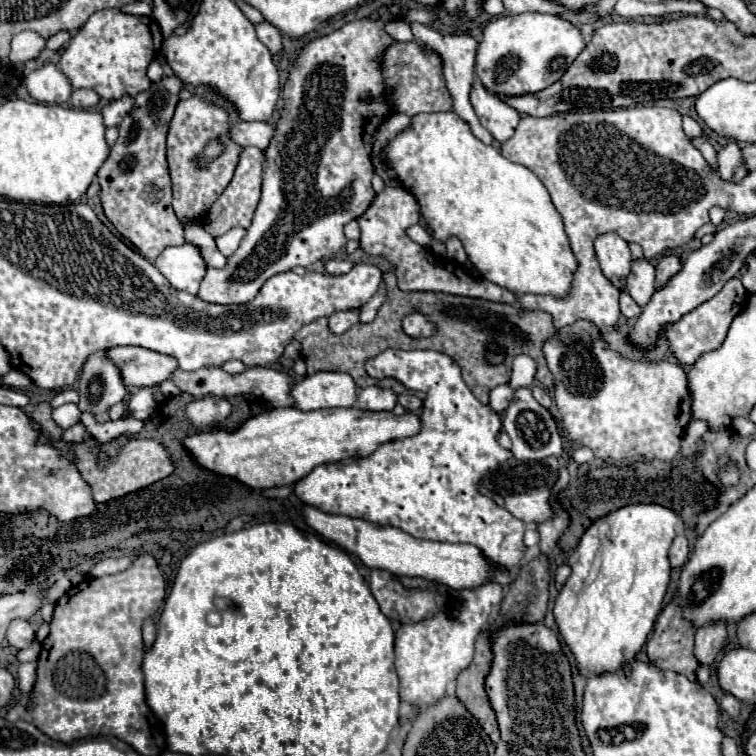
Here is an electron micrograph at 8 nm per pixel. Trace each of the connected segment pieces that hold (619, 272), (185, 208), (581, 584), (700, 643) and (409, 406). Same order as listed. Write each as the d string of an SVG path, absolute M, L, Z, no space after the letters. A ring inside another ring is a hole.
M609 232L595 240L595 252L603 270L603 276L617 288L623 290L627 284L627 274L631 272L631 252L629 244L617 234Z
M193 96L177 104L175 116L169 126L169 136L167 136L167 162L169 162L171 182L173 182L173 210L183 226L197 224L197 220L207 214L211 204L223 194L223 190L233 178L233 172L237 168L239 154L243 148L231 142L231 138L227 138L229 128L231 128L231 122L229 122L227 110L201 96ZM213 138L219 138L225 144L225 152L217 160L213 160L207 168L199 168L195 164L195 156L201 154L205 144Z
M631 504L613 510L611 514L607 514L607 518L599 518L599 522L593 522L585 530L583 538L579 540L579 546L569 556L571 576L561 588L553 608L557 626L567 646L575 654L581 674L587 676L589 672L615 672L623 664L631 662L645 644L647 634L655 624L655 618L663 608L661 602L671 580L667 552L673 538L677 536L677 524L679 516L673 510L667 510L665 506Z
M723 620L719 622L707 622L705 626L697 628L695 634L695 656L701 664L713 664L723 640L727 636L727 624Z
M409 394L409 396L399 396L399 404L401 404L405 410L409 410L409 412L419 412L421 406L423 406L423 400L419 400L417 396Z

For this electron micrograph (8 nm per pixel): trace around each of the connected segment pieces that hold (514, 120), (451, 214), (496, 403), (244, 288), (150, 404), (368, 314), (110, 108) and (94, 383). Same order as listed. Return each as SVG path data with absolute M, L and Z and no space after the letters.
M475 80L471 90L471 106L479 118L479 122L493 134L497 142L505 142L515 132L519 124L519 112L507 106L501 98L489 94L479 80Z
M421 112L421 114L415 114L411 118L411 126L405 128L401 134L397 134L395 138L391 138L387 142L387 146L383 148L383 160L387 160L391 170L395 170L395 178L399 180L399 184L405 186L405 190L411 192L417 202L421 202L421 216L425 218L425 222L431 228L431 232L435 232L435 240L447 242L447 238L457 236L461 240L465 252L469 254L471 264L481 272L481 276L485 280L489 280L489 282L493 282L493 284L497 284L501 288L507 288L507 290L515 292L517 296L519 294L527 294L527 292L531 292L531 294L551 294L551 296L557 296L557 298L567 296L567 292L571 288L573 272L577 268L577 260L575 260L575 256L571 252L569 238L567 238L567 234L563 230L563 220L561 220L559 212L555 210L555 206L553 206L553 202L549 198L547 188L543 186L543 182L529 168L503 158L497 148L479 142L479 138L475 138L471 134L471 128L467 126L467 122L463 122L463 118L459 118L459 114L455 114L455 112L429 112L429 114Z
M503 384L503 386L497 386L491 390L491 400L489 400L489 406L497 412L497 414L503 414L513 398L515 390L511 390L511 386Z
M363 18L349 22L327 36L315 38L303 48L283 86L283 110L275 138L265 150L269 164L263 172L261 200L255 210L253 224L237 252L227 258L223 268L207 268L197 298L213 304L247 304L271 276L295 266L307 268L321 258L333 256L347 244L343 226L357 220L375 198L371 188L371 146L375 130L391 114L381 80L381 56L391 42L393 38L385 34L381 20Z
M141 388L137 394L131 396L131 400L127 402L127 416L129 418L139 418L139 420L147 420L157 408L157 402L153 398L153 390L151 388Z
M381 280L379 290L375 292L375 296L359 310L359 322L361 322L361 324L373 322L373 320L375 320L375 314L377 314L377 310L379 310L379 306L381 306L383 302L385 302L385 282Z
M123 94L123 98L107 102L101 110L103 118L105 118L105 126L119 126L119 122L131 112L133 106L133 96L131 94Z
M99 350L87 358L79 378L79 394L79 410L93 412L99 422L107 422L109 408L127 396L119 368L107 358L107 352Z

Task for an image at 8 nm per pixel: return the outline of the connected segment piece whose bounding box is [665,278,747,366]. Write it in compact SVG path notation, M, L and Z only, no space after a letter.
M731 278L725 288L721 288L711 300L703 302L701 306L697 306L695 310L691 310L689 314L685 314L679 322L669 324L665 328L665 338L669 342L669 348L673 352L673 356L681 362L681 364L695 364L699 360L701 354L717 350L723 344L723 338L727 336L727 330L733 322L733 318L741 312L741 308L747 302L747 290L741 286L741 280Z

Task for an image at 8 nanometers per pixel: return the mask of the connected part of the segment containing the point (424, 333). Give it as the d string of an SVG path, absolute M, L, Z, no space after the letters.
M413 312L403 316L403 332L411 338L427 338L427 336L433 336L435 330L437 326L425 314Z

